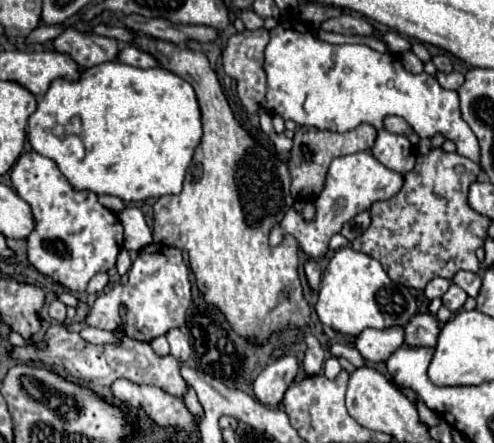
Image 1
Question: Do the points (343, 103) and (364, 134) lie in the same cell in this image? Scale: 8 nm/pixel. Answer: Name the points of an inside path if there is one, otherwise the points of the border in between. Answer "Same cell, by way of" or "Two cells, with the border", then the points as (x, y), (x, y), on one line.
Two cells, with the border (298, 126), (311, 126), (312, 128), (318, 128), (318, 130), (346, 133), (360, 124), (370, 124), (377, 132), (373, 150)

